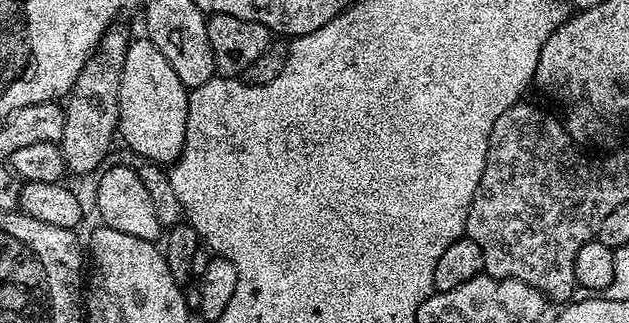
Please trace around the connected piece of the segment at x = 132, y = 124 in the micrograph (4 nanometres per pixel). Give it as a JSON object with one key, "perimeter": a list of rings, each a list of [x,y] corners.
{"perimeter":[[[146,39],[132,40],[127,46],[125,67],[121,71],[121,87],[119,88],[119,127],[117,133],[121,141],[123,137],[124,143],[137,156],[143,157],[139,159],[144,162],[151,163],[158,160],[159,109],[168,109],[171,113],[179,112],[179,115],[186,114],[188,92],[187,86],[181,83],[177,71],[173,71],[173,67],[169,67],[169,59],[165,59],[165,55],[161,55],[161,51],[157,51],[153,42]]]}

